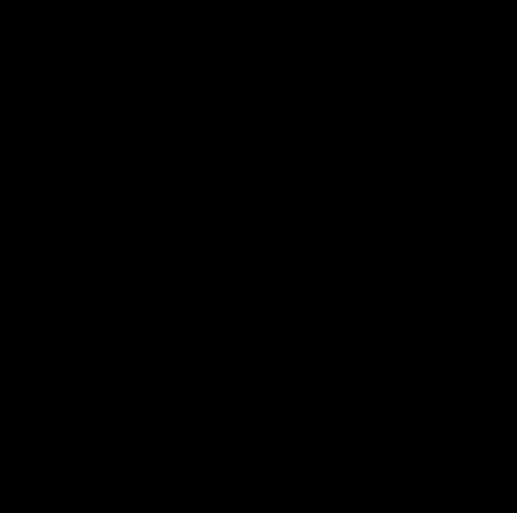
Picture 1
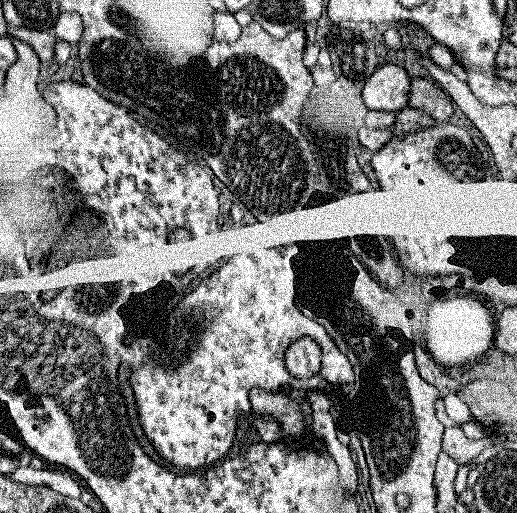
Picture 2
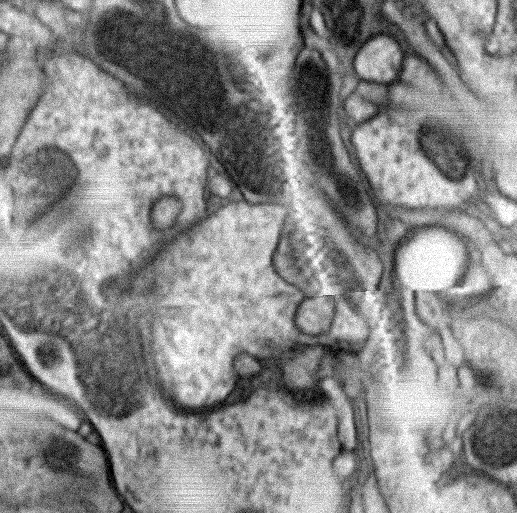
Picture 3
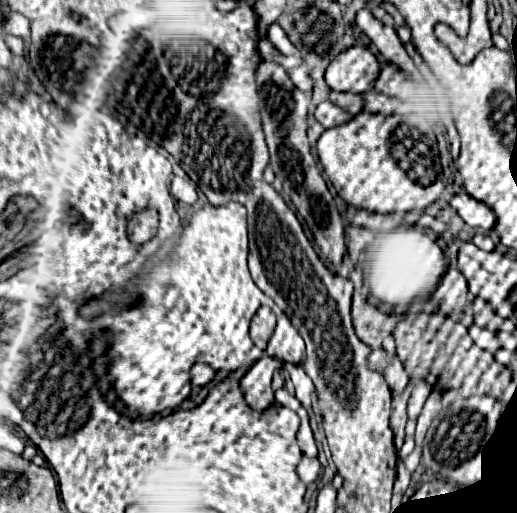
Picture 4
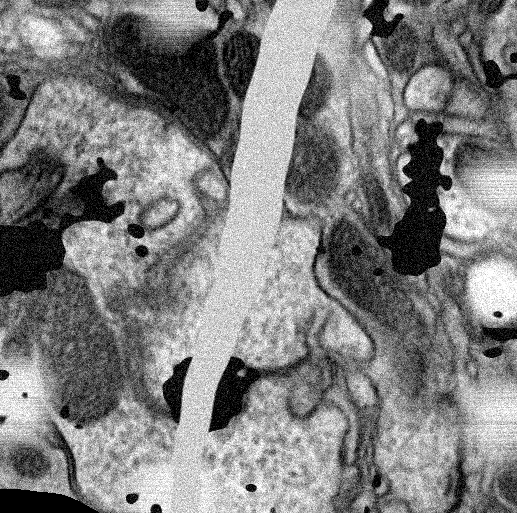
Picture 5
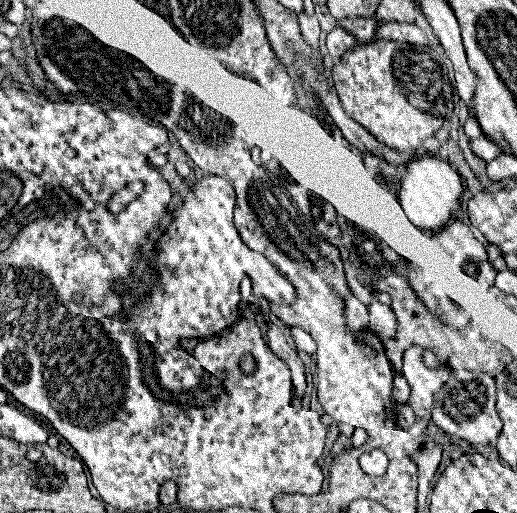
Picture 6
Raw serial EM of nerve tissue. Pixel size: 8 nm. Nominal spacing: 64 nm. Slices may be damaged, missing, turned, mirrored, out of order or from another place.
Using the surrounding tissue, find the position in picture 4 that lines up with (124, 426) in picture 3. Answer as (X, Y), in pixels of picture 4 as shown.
(69, 446)

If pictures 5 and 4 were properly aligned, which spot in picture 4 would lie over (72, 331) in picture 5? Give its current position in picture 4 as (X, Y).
(35, 343)

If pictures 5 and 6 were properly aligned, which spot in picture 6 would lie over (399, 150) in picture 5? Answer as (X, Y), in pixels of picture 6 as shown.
(332, 61)

